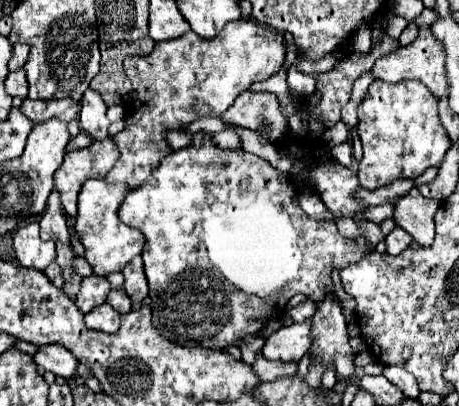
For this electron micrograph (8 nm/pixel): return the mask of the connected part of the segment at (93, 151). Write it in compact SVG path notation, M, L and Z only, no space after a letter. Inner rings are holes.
M111 138L97 140L89 148L65 154L61 168L55 172L55 188L69 216L77 216L77 194L85 180L105 178L117 160L117 146Z

